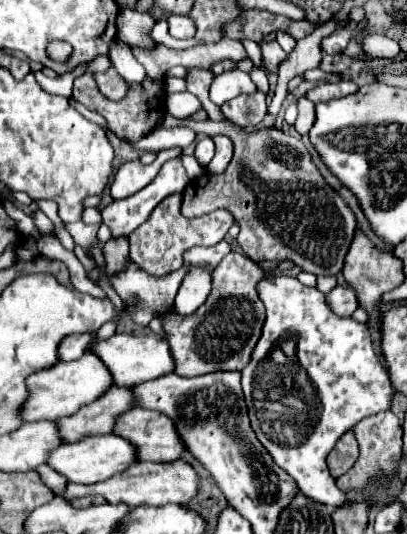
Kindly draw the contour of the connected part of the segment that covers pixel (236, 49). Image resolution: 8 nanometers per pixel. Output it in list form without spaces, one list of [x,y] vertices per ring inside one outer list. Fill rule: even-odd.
[[[223,38],[219,44],[205,44],[205,46],[195,46],[195,48],[187,48],[187,50],[171,50],[163,44],[157,44],[155,50],[145,50],[145,48],[133,48],[133,56],[137,58],[137,62],[141,62],[145,66],[145,78],[141,82],[129,84],[127,90],[127,98],[119,100],[119,102],[111,102],[107,96],[103,96],[97,88],[97,82],[91,74],[83,74],[73,82],[73,100],[81,102],[85,108],[101,114],[107,120],[107,128],[117,136],[117,138],[125,138],[125,140],[137,140],[143,138],[147,134],[151,134],[159,122],[165,116],[165,72],[173,66],[201,66],[201,68],[209,68],[211,62],[221,60],[221,58],[231,58],[235,62],[239,62],[241,58],[245,58],[245,48],[239,40],[231,40],[231,38]]]

